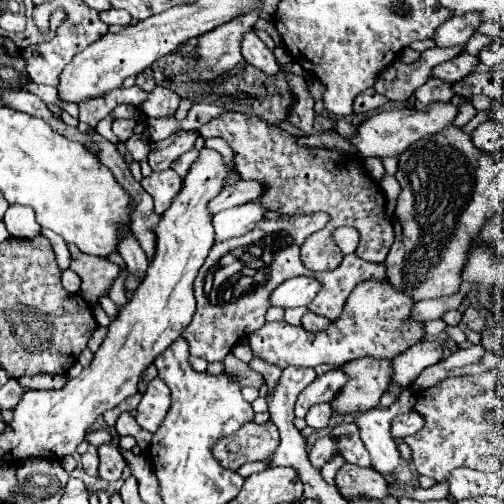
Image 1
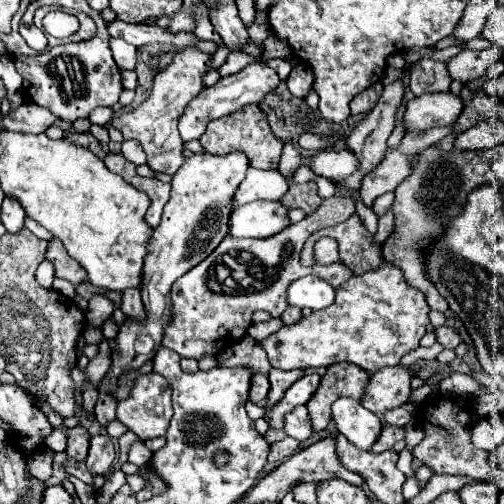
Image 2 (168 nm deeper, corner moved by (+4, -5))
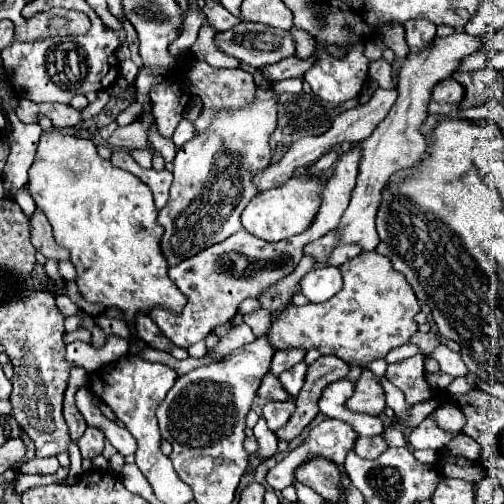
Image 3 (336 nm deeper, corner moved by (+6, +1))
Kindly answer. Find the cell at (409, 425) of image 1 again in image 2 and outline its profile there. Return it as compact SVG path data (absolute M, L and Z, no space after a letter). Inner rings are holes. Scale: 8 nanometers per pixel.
M386 424L384 430L382 430L382 434L380 434L380 438L372 444L370 452L374 452L374 454L386 452L386 450L390 450L398 440L404 440L404 428L396 428L396 426Z

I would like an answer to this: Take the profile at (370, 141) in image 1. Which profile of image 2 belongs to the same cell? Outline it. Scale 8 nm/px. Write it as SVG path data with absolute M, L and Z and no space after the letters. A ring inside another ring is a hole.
M436 92L424 94L408 100L404 114L406 130L428 130L434 126L452 126L460 116L464 104L452 92Z

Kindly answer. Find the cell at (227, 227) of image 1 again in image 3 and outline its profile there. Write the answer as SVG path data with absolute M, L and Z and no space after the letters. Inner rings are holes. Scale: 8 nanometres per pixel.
M302 174L298 178L290 178L290 182L286 182L280 188L258 192L242 212L244 230L268 242L278 242L304 232L312 224L314 214L320 206L320 194L324 184L326 178L312 178L312 176L308 178Z

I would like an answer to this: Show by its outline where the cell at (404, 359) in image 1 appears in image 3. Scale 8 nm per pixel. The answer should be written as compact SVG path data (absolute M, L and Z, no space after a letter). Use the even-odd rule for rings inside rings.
M362 370L362 376L356 380L352 398L346 402L350 410L380 416L386 408L386 394L380 384L380 378L372 370Z

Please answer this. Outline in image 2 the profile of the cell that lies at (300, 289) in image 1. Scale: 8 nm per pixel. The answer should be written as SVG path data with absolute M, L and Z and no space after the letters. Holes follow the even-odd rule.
M318 276L298 278L288 288L288 304L298 308L322 310L332 302L334 302L334 288Z

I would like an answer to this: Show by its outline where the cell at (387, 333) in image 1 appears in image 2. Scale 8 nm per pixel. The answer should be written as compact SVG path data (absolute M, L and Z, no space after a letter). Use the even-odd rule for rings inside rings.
M384 260L378 268L352 274L350 280L342 282L328 308L316 310L292 326L282 326L260 344L268 352L270 364L280 370L328 368L336 362L350 362L374 374L380 368L396 366L404 354L418 348L430 324L428 312L422 290L408 286L402 270Z

